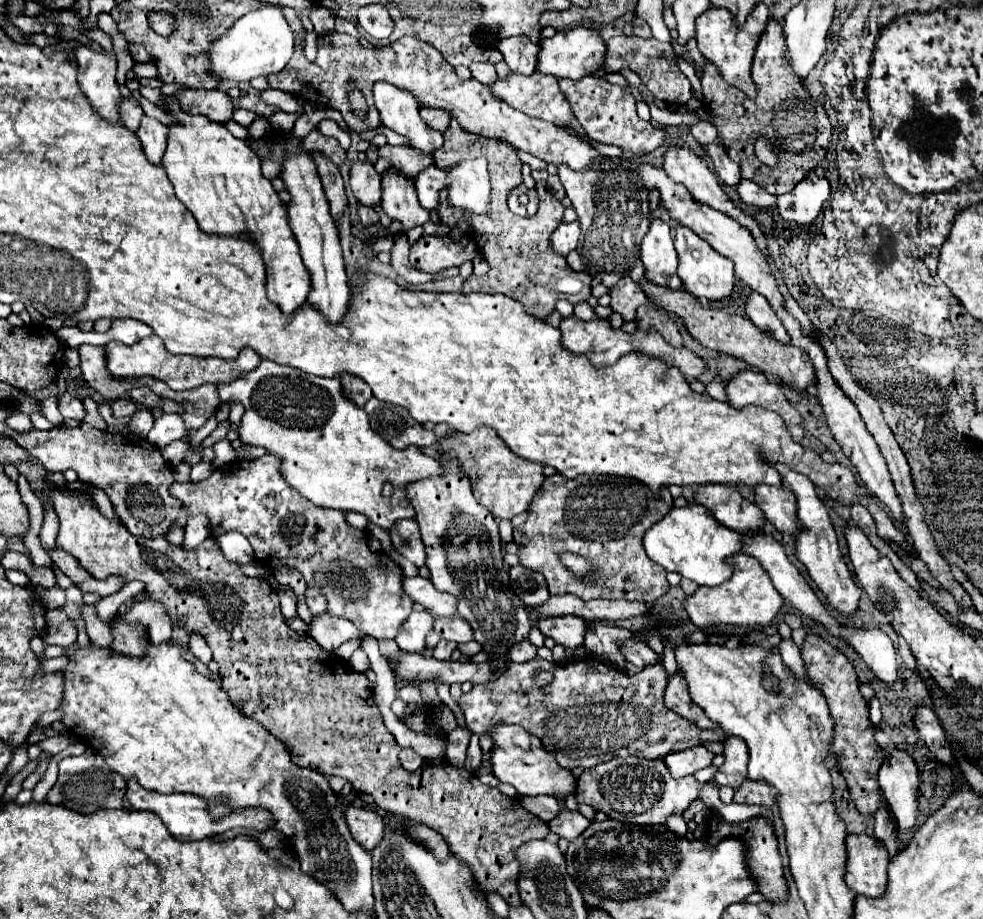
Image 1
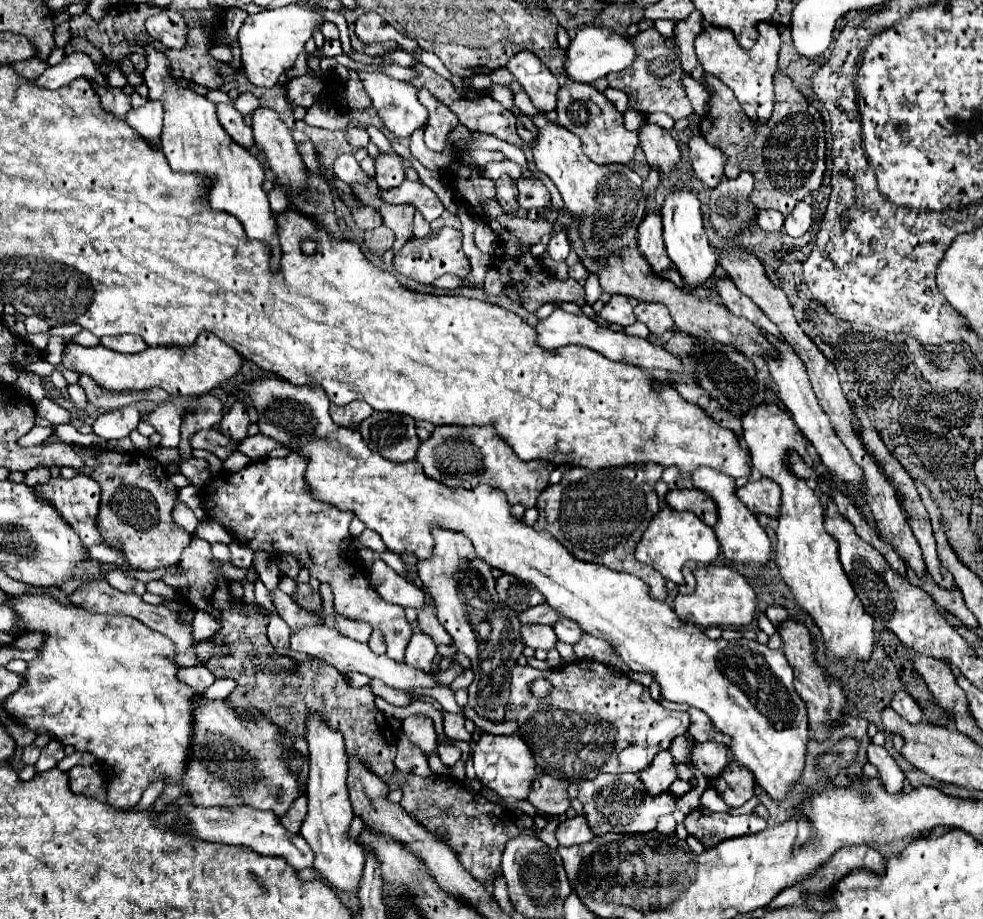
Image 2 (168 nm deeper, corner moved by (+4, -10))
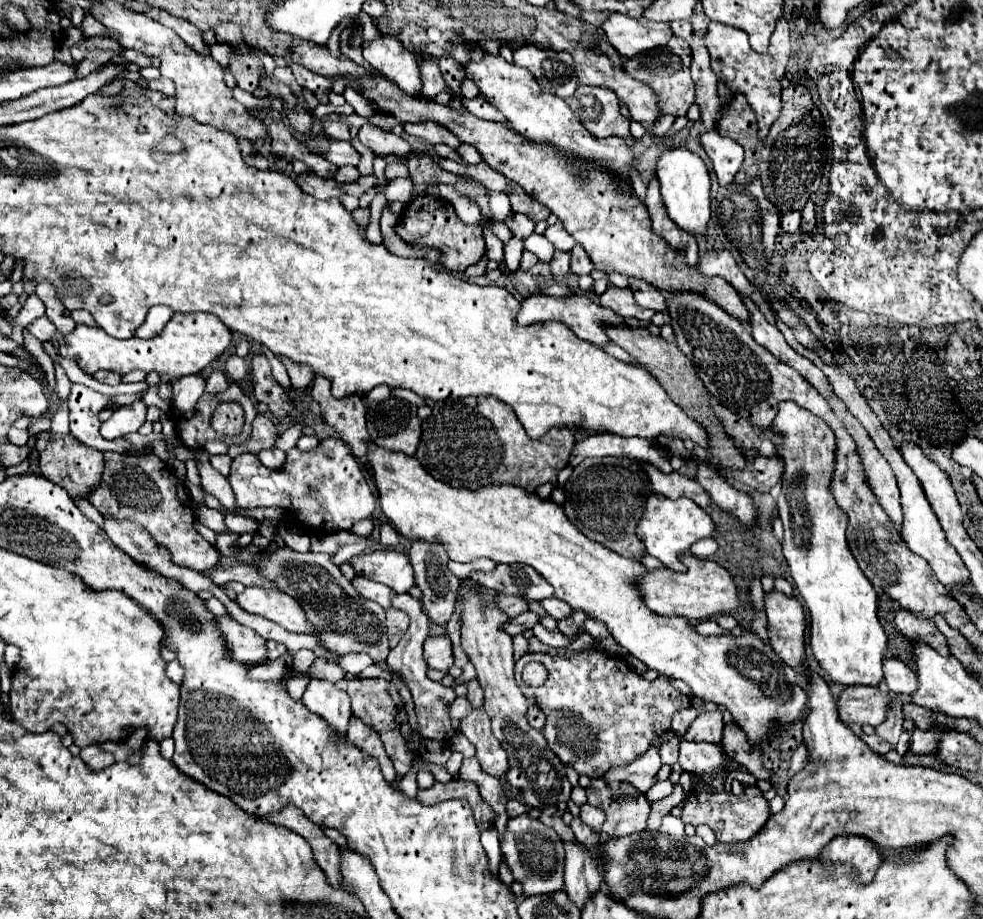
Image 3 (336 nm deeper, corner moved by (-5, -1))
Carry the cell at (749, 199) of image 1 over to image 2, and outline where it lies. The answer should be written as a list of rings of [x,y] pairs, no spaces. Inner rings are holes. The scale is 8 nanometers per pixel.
[[[760,210],[756,224],[766,232],[780,232],[784,226],[784,216],[776,210]]]

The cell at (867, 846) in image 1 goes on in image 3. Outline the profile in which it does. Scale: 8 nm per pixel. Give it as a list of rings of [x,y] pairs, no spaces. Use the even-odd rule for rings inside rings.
[[[839,835],[829,843],[829,859],[831,861],[845,861],[859,869],[861,879],[871,881],[875,877],[877,867],[881,865],[881,853],[875,849],[873,841],[867,837],[855,835]]]

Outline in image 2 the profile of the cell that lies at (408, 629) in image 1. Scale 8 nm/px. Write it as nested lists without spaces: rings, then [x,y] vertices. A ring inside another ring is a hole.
[[[414,632],[406,648],[406,664],[426,674],[432,672],[432,660],[436,656],[436,644],[422,632]]]

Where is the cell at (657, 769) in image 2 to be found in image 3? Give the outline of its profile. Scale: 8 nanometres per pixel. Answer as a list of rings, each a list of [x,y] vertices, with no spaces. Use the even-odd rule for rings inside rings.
[[[651,747],[647,753],[643,753],[633,763],[609,769],[605,773],[605,781],[625,781],[625,783],[635,785],[641,793],[647,793],[649,787],[655,785],[655,777],[659,773],[661,765],[663,763],[659,757],[659,749]]]

